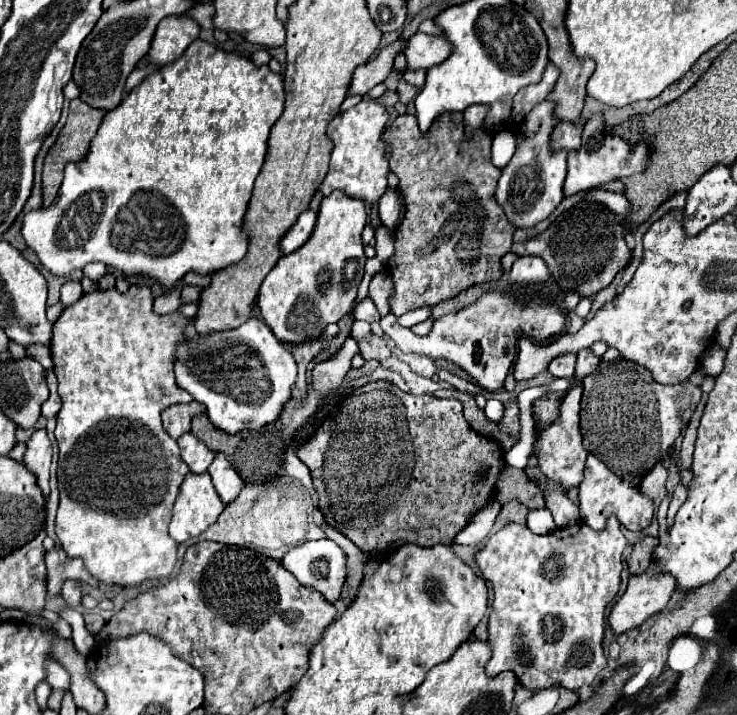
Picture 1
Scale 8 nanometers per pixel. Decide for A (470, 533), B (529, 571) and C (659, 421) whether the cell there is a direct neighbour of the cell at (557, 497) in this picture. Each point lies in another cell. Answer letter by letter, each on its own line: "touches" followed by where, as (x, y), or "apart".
A: apart
B: touches (570, 525)
C: apart

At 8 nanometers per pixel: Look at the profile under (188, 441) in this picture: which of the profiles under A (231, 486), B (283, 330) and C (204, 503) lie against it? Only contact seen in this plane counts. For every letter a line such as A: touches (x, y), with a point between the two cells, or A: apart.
A: touches (210, 463)
B: apart
C: touches (197, 473)

